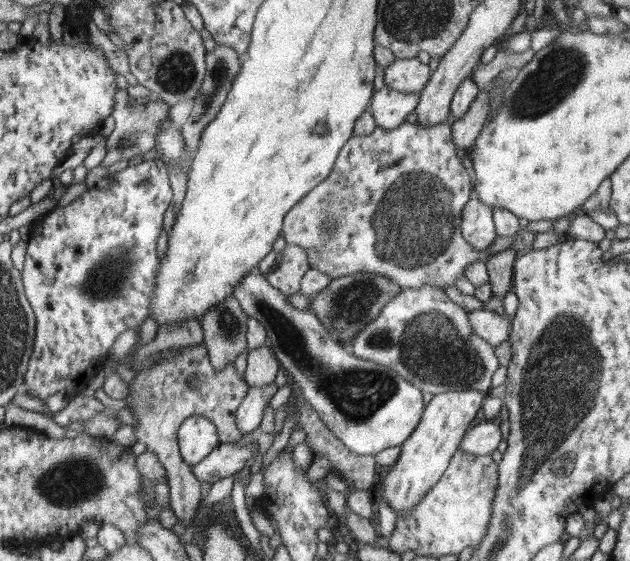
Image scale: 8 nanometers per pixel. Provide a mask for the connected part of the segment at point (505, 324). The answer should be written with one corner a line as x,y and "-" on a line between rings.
483,309
468,312
468,318
470,318
473,333
487,340
493,347
509,340
511,320
507,316

